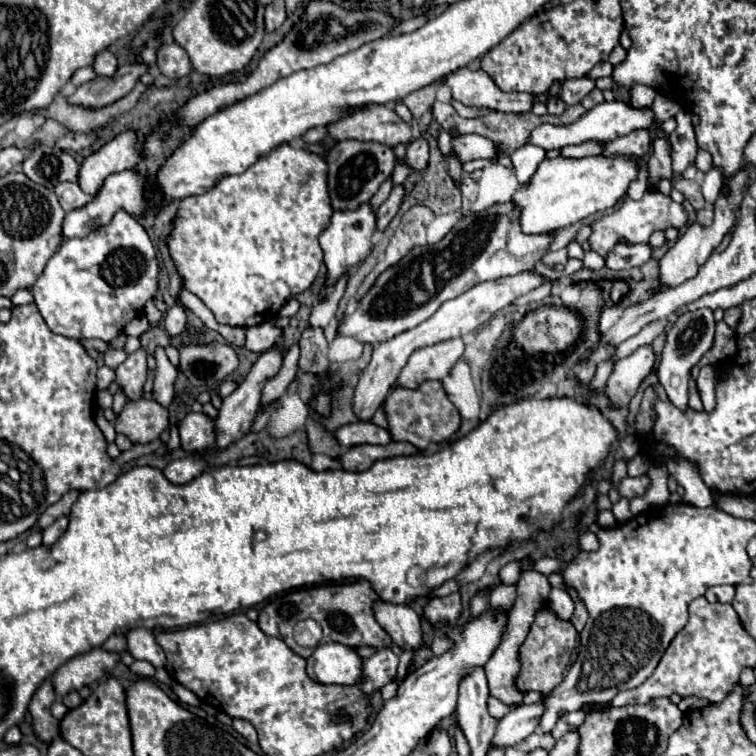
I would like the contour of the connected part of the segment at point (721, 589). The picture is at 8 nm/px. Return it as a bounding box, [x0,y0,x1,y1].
[705,586,735,602]

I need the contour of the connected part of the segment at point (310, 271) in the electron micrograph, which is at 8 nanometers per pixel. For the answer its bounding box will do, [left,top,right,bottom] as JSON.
[167,144,331,326]

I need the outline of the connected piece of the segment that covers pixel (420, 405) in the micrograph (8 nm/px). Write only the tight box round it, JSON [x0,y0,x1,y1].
[383,380,461,450]

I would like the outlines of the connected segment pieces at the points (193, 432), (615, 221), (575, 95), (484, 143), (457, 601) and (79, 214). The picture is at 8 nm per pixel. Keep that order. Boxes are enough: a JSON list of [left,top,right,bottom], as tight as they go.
[[179,414,215,452],[589,188,687,258],[561,78,595,106],[439,128,499,162],[425,592,463,626],[63,170,155,238]]

